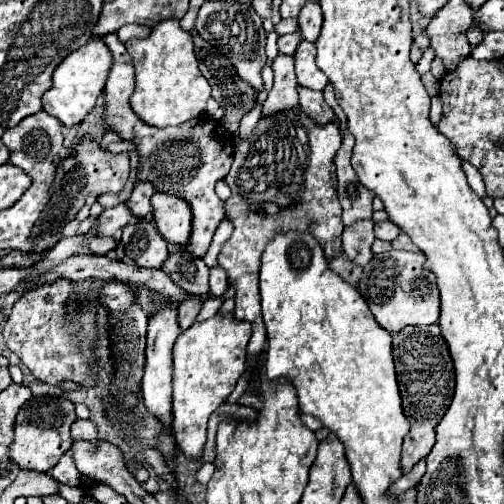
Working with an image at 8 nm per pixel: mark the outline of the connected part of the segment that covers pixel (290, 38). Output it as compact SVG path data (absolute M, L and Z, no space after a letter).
M291 33L291 35L281 35L277 45L279 45L279 53L287 53L287 55L293 55L297 45L301 43L301 35L299 33Z

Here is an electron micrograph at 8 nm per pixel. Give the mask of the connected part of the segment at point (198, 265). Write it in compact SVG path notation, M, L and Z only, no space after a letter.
M175 251L163 265L163 271L189 295L205 297L209 293L209 267L203 259L193 257L187 251Z

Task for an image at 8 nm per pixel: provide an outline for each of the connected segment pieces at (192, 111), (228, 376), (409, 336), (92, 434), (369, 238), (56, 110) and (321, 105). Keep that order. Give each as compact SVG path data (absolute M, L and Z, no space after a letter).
M165 19L157 23L147 37L133 37L125 45L133 57L137 79L131 107L141 121L153 127L169 127L205 113L207 99L211 97L211 85L199 71L199 61L193 51L193 35L191 31L181 29L179 19Z
M215 315L209 321L195 323L187 331L179 333L173 347L173 435L185 457L199 459L205 447L205 433L209 415L233 393L237 379L247 371L247 343L251 337L251 325L237 321L229 315Z
M437 323L423 327L405 327L401 333L393 335L393 357L403 413L409 417L411 423L401 453L401 473L409 473L409 469L413 469L417 461L425 459L435 445L435 425L443 419L451 403L451 395L455 389L455 373L447 343L441 337L441 329Z
M75 421L75 427L71 427L71 435L75 441L83 439L83 441L93 441L93 445L97 445L99 435L97 435L97 425L93 421Z
M365 219L365 221L355 221L343 231L343 249L347 257L361 267L373 259L371 253L371 243L375 239L373 225L375 225L373 219Z
M91 39L81 49L69 53L53 73L53 87L43 95L43 109L67 127L79 125L95 107L97 97L105 89L107 75L113 67L113 55L101 39Z
M299 85L297 93L299 93L299 105L301 105L301 109L305 113L309 113L309 117L313 117L313 121L317 121L319 125L335 121L339 125L339 119L335 117L333 109L325 103L321 91L311 91L311 89L305 89L305 87Z

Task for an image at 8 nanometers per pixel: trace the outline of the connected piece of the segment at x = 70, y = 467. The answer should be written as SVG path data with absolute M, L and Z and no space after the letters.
M67 451L61 461L51 469L51 477L57 479L59 483L63 485L69 485L69 487L79 487L81 485L81 473L77 471L77 467L73 465L73 457L71 453Z

